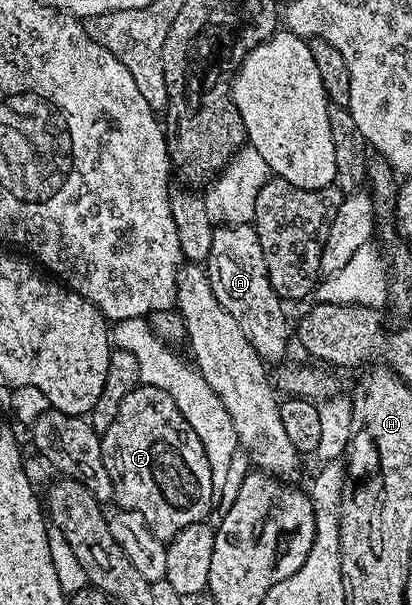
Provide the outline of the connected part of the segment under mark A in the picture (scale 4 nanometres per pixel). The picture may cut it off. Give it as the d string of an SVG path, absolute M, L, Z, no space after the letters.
M221 224L211 237L210 257L204 264L206 276L214 296L239 324L244 336L251 342L261 359L281 362L286 353L286 341L290 339L290 323L284 315L283 300L274 293L266 273L266 261L256 229L251 224Z

